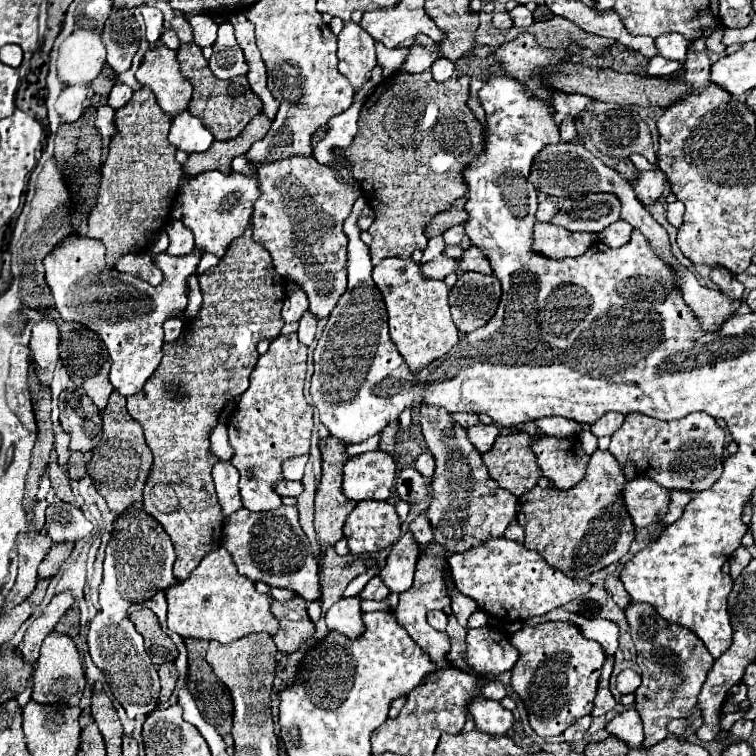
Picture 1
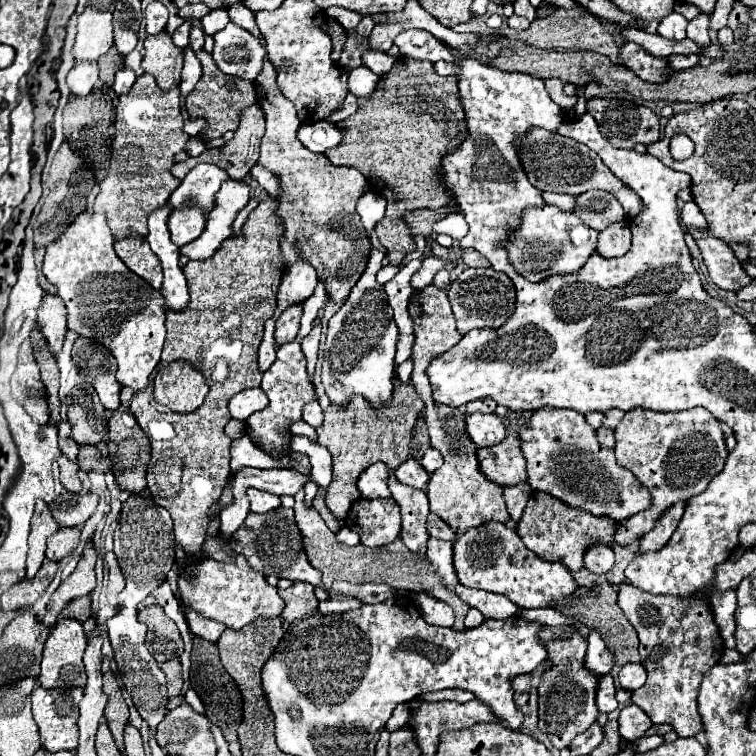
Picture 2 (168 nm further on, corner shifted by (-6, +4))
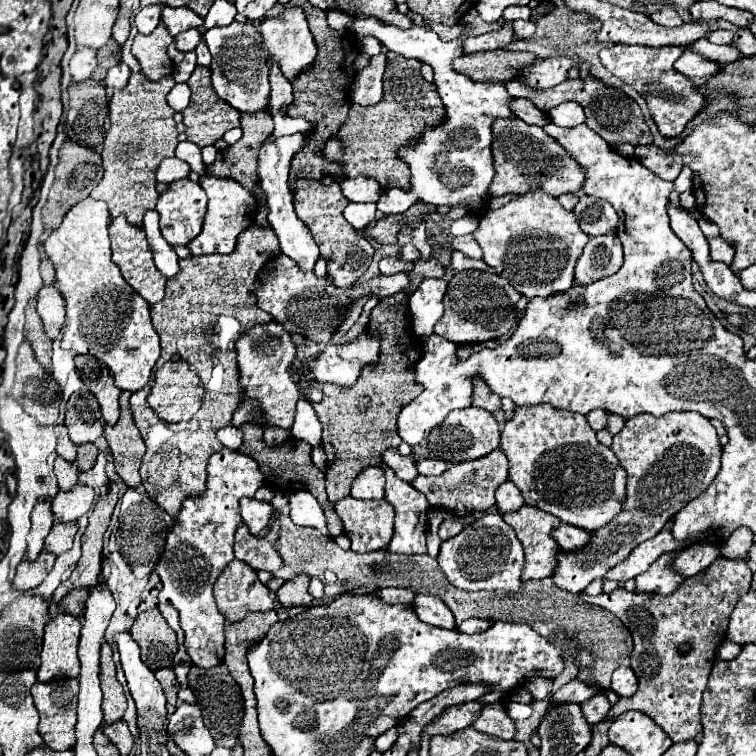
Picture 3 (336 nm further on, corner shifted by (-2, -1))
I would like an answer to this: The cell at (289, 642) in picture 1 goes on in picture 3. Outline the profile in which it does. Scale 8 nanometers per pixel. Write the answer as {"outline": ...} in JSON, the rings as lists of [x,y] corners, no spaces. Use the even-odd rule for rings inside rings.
{"outline":[[[298,574],[298,576],[286,580],[284,586],[276,592],[276,596],[284,606],[310,606],[314,602],[314,598],[308,592],[308,584],[310,584],[310,576]]]}

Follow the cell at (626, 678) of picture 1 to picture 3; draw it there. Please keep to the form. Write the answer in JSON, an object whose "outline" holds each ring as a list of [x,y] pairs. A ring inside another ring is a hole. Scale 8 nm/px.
{"outline":[[[616,668],[614,674],[612,674],[612,684],[610,684],[610,690],[616,692],[618,696],[632,696],[638,688],[638,682],[636,682],[636,676],[632,672],[632,668]]]}

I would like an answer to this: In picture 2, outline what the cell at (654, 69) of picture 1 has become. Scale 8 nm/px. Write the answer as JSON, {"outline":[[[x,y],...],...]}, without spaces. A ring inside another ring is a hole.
{"outline":[[[670,55],[670,57],[666,57],[666,63],[668,63],[670,71],[690,69],[698,63],[698,55]]]}

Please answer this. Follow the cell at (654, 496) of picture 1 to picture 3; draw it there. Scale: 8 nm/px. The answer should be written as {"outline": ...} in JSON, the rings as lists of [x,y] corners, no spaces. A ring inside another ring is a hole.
{"outline":[[[550,404],[518,406],[514,416],[504,424],[500,450],[510,462],[508,478],[518,486],[528,506],[540,508],[560,518],[562,522],[584,528],[588,532],[602,528],[622,510],[622,502],[626,498],[626,470],[618,464],[614,452],[596,440],[596,432],[590,428],[586,416],[582,414],[558,410]]]}

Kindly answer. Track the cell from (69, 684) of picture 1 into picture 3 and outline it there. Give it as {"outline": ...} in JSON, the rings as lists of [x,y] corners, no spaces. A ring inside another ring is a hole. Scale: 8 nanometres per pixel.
{"outline":[[[58,614],[46,624],[42,664],[38,668],[38,680],[50,682],[54,678],[76,678],[80,672],[78,638],[80,618],[72,614]]]}

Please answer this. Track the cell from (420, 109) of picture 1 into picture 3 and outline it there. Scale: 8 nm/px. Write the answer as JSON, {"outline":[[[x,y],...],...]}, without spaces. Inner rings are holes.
{"outline":[[[388,52],[388,66],[384,72],[384,98],[374,106],[352,104],[344,126],[340,128],[338,136],[326,144],[324,154],[330,156],[332,162],[340,162],[344,166],[344,174],[350,178],[364,174],[376,178],[384,190],[390,186],[406,188],[410,170],[406,170],[404,162],[396,158],[396,150],[410,138],[416,138],[416,134],[426,126],[440,124],[442,118],[444,106],[438,98],[436,86],[422,78],[420,62]]]}

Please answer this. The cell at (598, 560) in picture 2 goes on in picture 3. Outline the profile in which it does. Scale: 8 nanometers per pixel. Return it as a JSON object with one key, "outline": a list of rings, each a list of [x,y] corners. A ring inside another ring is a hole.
{"outline":[[[560,524],[558,528],[552,530],[552,538],[562,550],[574,550],[574,548],[582,548],[590,540],[590,532],[570,524]]]}

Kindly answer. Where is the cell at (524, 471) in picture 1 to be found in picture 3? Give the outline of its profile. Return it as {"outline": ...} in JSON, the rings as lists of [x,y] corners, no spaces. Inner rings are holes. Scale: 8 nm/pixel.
{"outline":[[[498,448],[490,452],[486,458],[480,458],[478,462],[454,464],[440,476],[420,476],[418,474],[412,486],[428,498],[430,508],[454,510],[458,516],[464,516],[464,514],[476,514],[476,512],[490,510],[494,506],[492,500],[494,500],[496,488],[506,480],[508,480],[508,462],[502,450]]]}

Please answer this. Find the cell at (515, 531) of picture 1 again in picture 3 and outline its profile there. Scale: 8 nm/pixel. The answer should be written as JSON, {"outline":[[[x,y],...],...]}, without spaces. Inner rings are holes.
{"outline":[[[510,480],[500,484],[500,488],[496,490],[496,508],[500,510],[500,514],[514,512],[520,506],[524,506],[524,498],[522,498],[520,490]]]}

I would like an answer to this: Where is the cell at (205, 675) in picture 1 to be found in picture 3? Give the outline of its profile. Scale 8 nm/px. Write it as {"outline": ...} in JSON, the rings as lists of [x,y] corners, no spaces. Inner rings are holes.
{"outline":[[[224,664],[210,668],[210,670],[202,670],[202,668],[192,666],[190,674],[188,674],[188,682],[190,682],[192,692],[196,694],[206,728],[210,730],[216,744],[226,746],[226,748],[234,748],[236,738],[238,738],[238,730],[242,724],[242,716],[244,716],[244,698],[240,694],[240,686],[234,682],[228,668]]]}

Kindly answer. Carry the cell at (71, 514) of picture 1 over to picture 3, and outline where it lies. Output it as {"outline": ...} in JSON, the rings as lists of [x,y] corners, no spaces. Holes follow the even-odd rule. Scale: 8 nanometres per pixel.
{"outline":[[[76,484],[68,492],[58,492],[52,502],[52,512],[58,522],[74,522],[84,516],[96,502],[96,492],[90,486]]]}

